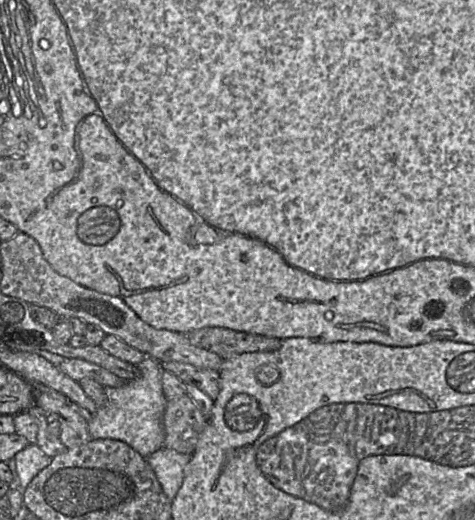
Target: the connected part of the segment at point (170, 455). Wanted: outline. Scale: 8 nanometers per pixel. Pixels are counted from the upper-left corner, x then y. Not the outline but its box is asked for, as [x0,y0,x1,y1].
[146,448,191,500]

